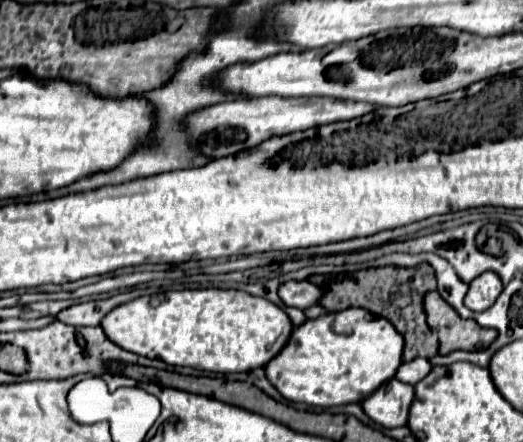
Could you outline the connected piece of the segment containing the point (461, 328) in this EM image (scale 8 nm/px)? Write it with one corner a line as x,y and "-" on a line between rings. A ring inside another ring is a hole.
437,292
425,296
427,322
439,338
439,354
455,350
485,350
495,338
497,330
481,328
475,320
463,320

